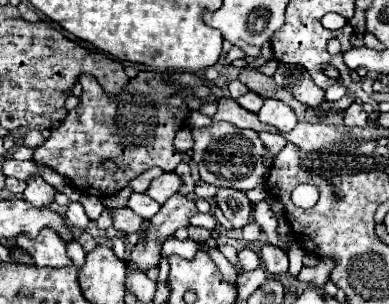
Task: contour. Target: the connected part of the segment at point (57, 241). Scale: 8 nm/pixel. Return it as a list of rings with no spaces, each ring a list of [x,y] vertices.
[[[44,228],[36,238],[30,238],[28,234],[20,234],[16,238],[18,246],[32,254],[36,260],[36,266],[68,266],[70,260],[66,256],[66,242],[60,238],[60,234],[52,228]]]

